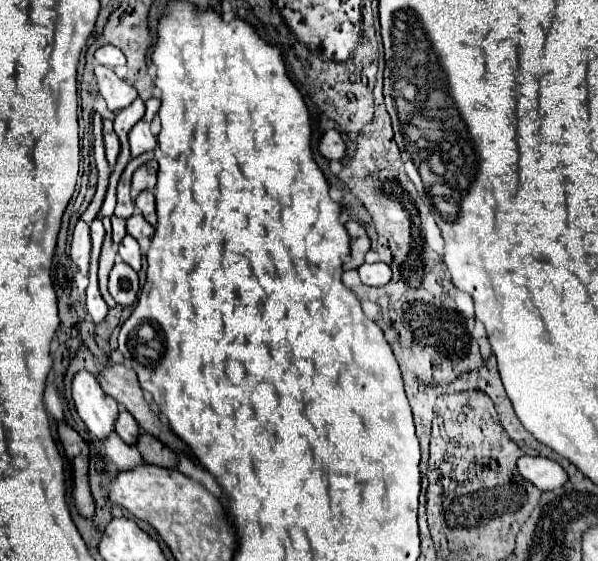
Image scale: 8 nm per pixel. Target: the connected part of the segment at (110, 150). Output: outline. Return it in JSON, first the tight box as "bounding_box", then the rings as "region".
{"bounding_box":[103,116,119,166],"region":[[[113,116],[103,118],[103,140],[105,140],[107,162],[109,162],[109,166],[113,166],[113,162],[117,160],[117,154],[119,154],[119,138],[113,132]]]}

